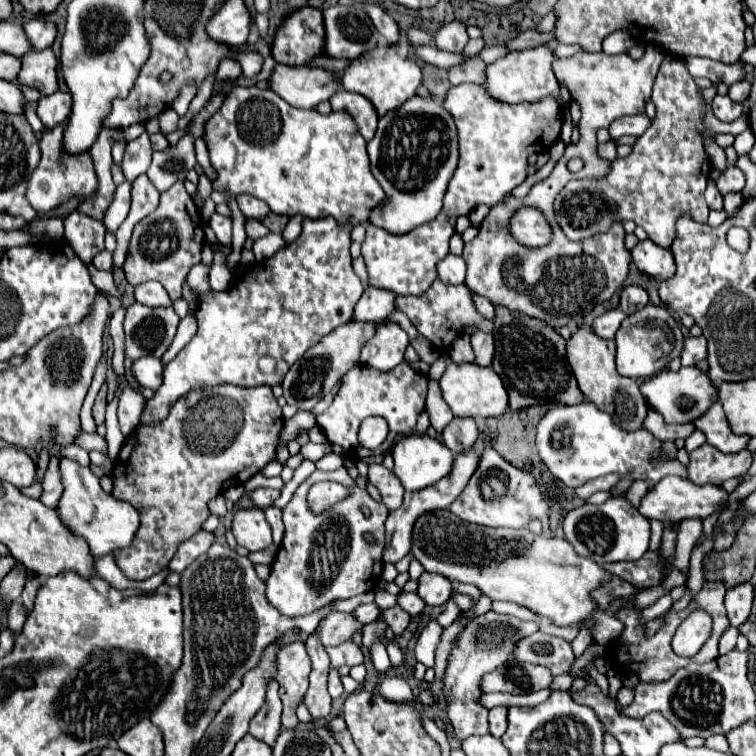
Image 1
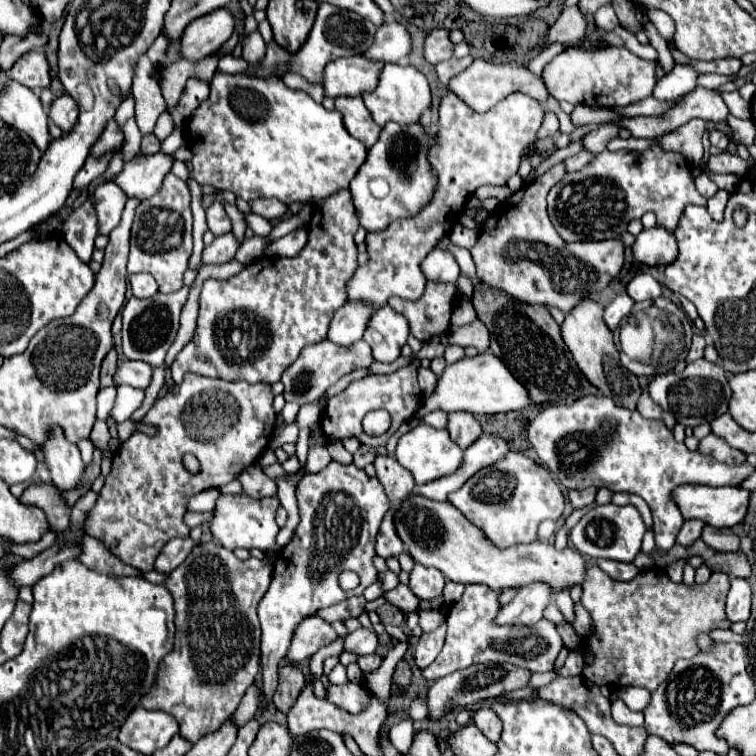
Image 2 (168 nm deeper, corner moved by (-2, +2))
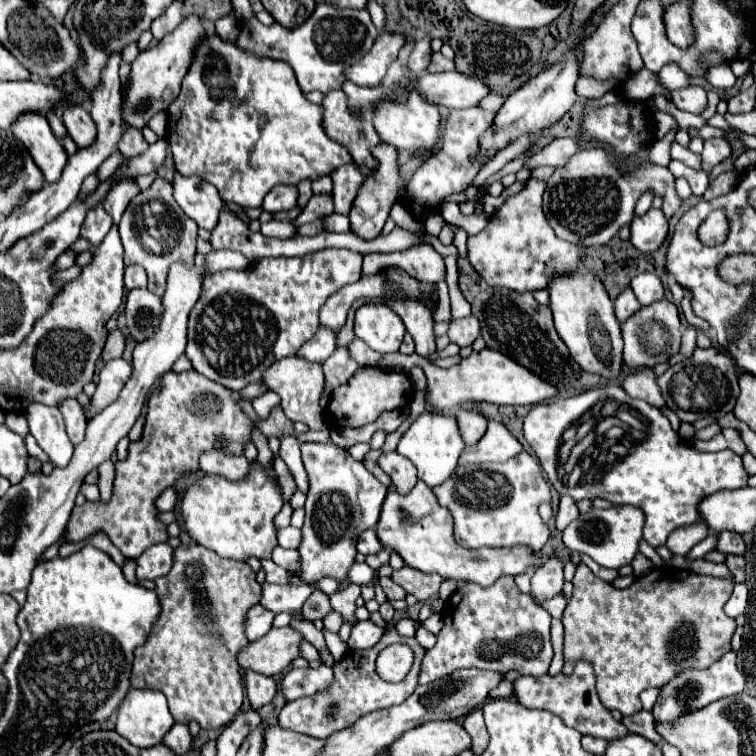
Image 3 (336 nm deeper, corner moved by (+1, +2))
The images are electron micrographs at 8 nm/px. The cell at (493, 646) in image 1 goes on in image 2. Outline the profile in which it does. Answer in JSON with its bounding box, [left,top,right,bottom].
[496,582,552,626]

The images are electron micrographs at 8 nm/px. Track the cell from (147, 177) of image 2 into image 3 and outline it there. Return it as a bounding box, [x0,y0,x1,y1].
[105,178,139,224]

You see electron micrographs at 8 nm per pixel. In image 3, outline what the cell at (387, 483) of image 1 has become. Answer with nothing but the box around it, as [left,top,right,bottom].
[379,452,417,492]

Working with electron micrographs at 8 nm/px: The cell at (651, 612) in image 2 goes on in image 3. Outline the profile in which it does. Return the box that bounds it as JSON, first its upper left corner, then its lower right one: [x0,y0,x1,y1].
[563,564,737,716]

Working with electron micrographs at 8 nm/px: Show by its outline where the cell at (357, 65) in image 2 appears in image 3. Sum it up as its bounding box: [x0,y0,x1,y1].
[347,32,405,86]

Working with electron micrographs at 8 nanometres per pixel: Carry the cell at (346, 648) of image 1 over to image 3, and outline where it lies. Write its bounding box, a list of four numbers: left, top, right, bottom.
[347,620,383,650]

